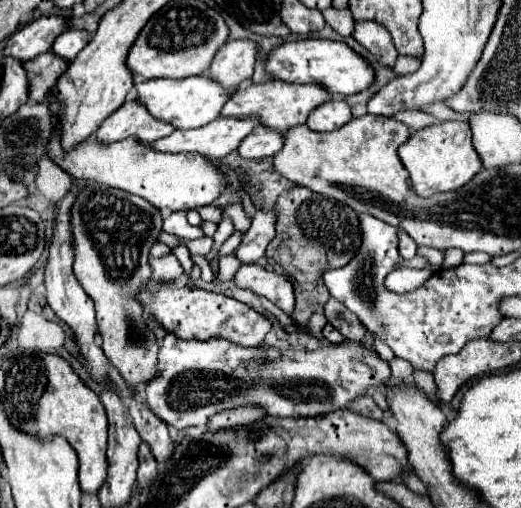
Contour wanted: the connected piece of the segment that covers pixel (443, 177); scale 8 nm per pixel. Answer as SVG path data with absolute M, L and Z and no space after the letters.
M438 121L430 127L410 131L408 141L398 147L398 155L410 173L414 191L422 197L460 189L460 185L466 185L482 169L482 161L472 147L472 133L466 121Z

